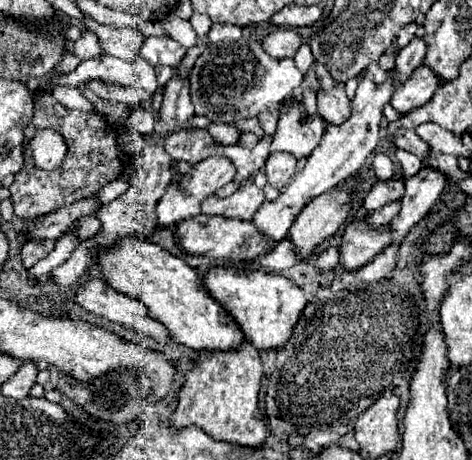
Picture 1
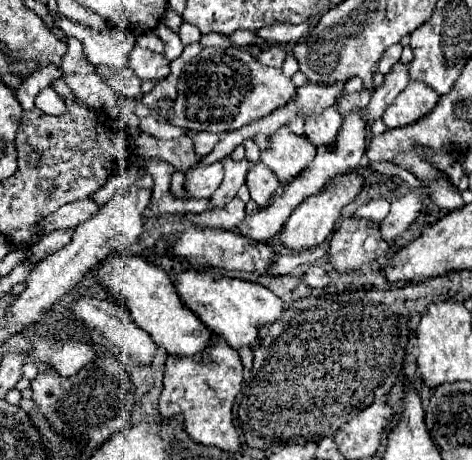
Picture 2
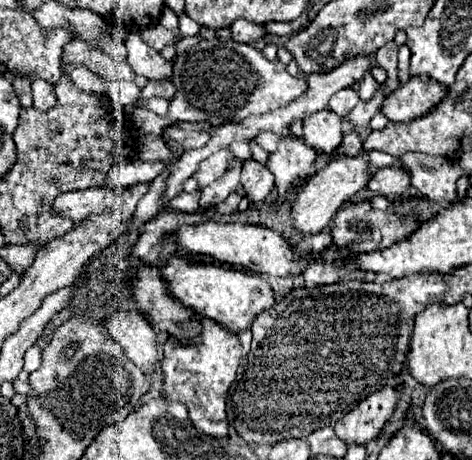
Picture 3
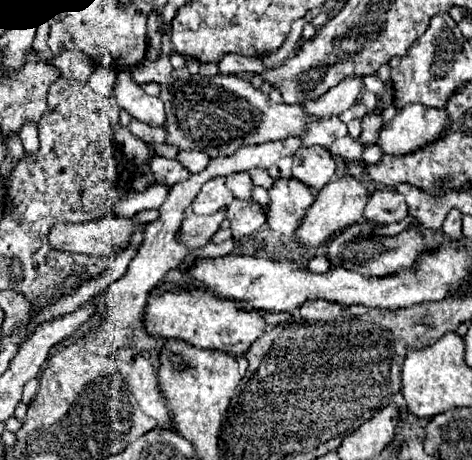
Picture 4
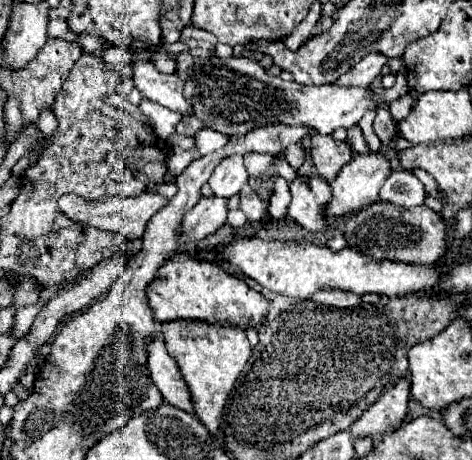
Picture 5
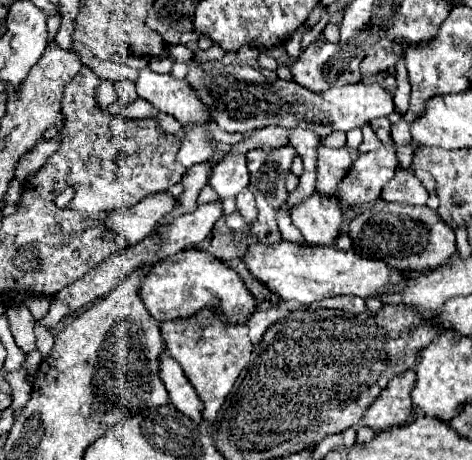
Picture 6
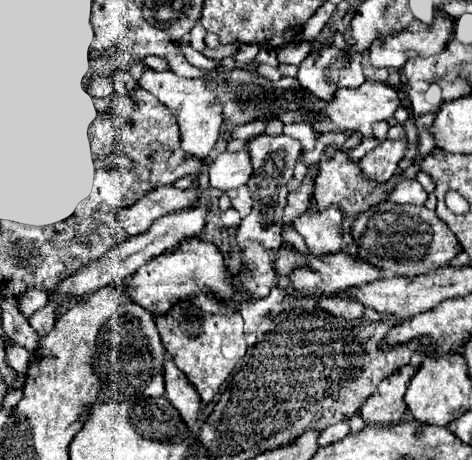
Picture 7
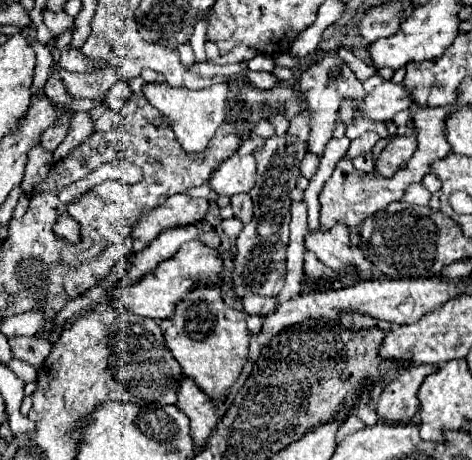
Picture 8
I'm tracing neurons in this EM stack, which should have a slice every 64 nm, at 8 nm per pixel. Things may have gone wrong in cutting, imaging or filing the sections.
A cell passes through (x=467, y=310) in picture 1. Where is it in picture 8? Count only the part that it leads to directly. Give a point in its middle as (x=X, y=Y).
(x=450, y=397)

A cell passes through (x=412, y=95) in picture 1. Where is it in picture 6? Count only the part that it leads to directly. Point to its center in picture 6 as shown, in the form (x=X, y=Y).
(x=452, y=121)

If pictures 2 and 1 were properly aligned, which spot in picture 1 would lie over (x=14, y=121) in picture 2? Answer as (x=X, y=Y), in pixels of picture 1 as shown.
(x=29, y=117)

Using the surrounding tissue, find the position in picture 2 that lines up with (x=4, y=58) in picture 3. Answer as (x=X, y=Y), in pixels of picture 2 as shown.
(x=7, y=68)

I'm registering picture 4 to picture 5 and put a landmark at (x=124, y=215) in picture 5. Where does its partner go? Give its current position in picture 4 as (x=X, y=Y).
(x=112, y=239)

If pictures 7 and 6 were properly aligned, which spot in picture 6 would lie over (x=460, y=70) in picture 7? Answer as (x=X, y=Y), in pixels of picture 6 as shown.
(x=458, y=69)

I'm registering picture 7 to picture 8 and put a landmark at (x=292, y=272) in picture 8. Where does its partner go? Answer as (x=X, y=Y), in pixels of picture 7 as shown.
(x=288, y=268)

